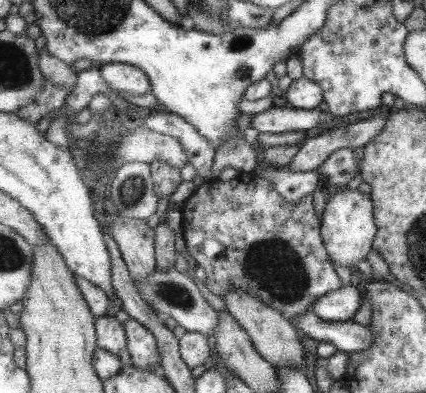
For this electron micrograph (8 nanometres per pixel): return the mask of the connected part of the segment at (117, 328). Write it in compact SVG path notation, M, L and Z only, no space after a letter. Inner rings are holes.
M97 317L96 326L98 346L118 355L124 361L124 366L130 366L132 358L127 332L122 322L118 322L115 317Z

